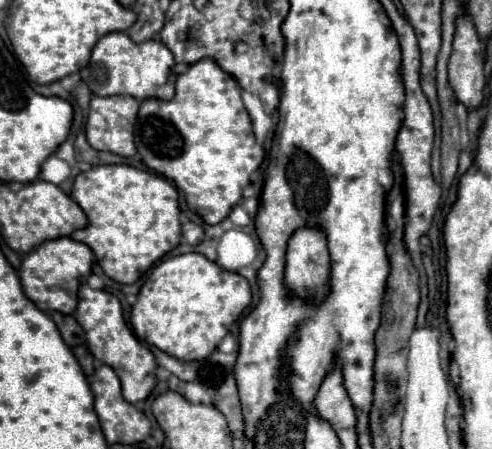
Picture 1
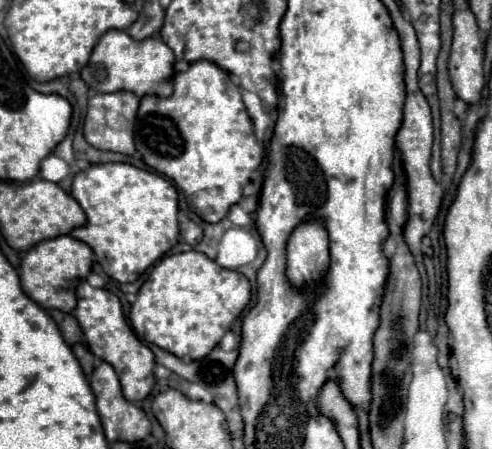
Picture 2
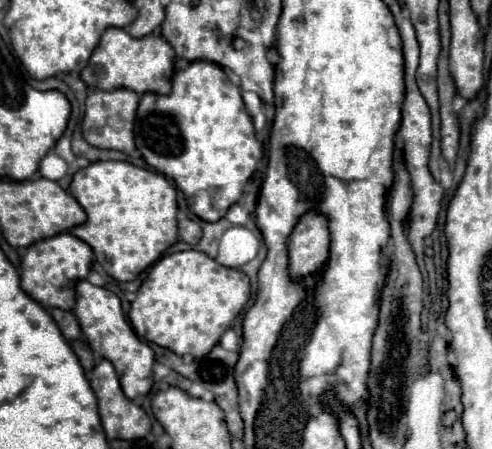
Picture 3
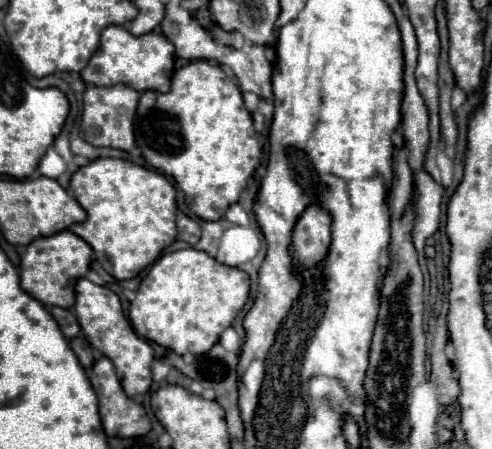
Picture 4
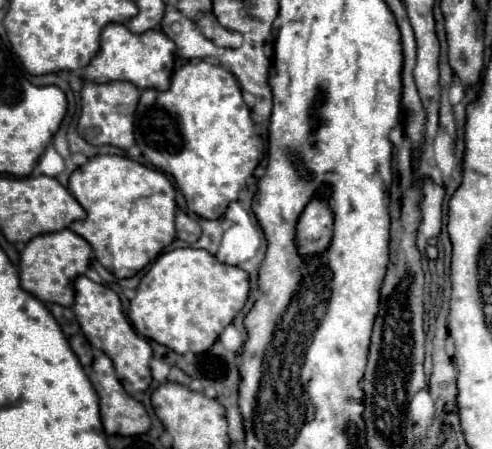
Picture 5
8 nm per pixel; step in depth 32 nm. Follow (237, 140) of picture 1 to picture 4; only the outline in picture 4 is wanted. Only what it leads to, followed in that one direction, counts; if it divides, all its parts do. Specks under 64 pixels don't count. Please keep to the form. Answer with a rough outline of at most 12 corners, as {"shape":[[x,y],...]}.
{"shape":[[208,60],[144,92],[144,160],[220,220],[262,156],[240,88]]}

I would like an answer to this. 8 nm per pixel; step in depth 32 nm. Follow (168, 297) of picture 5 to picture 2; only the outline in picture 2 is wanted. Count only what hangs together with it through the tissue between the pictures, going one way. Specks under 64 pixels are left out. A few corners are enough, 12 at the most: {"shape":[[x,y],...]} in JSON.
{"shape":[[202,252],[162,258],[130,310],[138,338],[202,360],[250,282]]}

